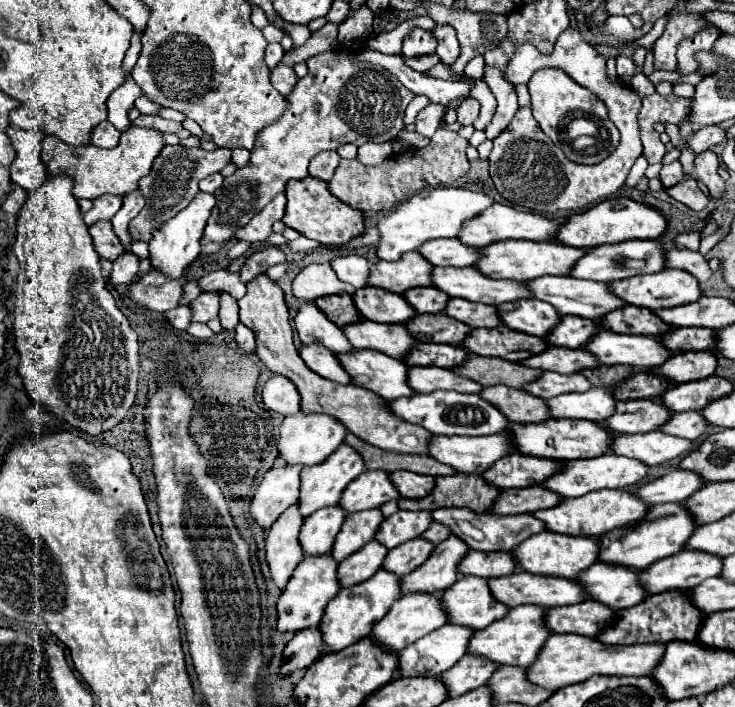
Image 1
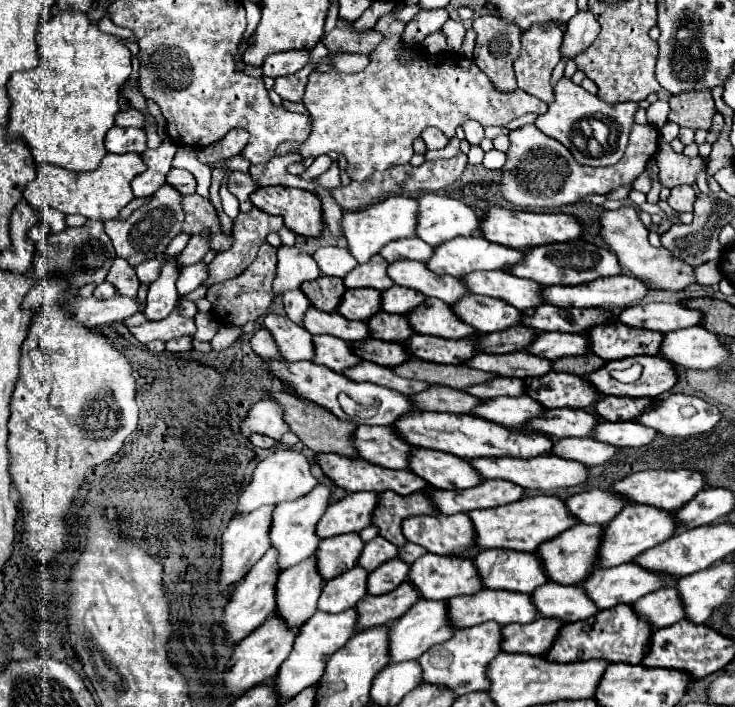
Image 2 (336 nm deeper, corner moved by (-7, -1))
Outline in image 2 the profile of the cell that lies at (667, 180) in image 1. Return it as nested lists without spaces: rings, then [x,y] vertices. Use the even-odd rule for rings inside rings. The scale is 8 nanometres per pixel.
[[[660,140],[660,148],[656,152],[656,162],[660,166],[660,182],[666,188],[682,186],[682,184],[696,184],[696,174],[704,168],[704,160],[688,158],[684,154],[678,154],[672,150],[672,146],[664,140]]]

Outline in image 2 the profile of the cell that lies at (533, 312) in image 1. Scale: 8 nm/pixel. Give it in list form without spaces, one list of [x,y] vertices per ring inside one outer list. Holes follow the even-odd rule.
[[[470,294],[458,300],[452,308],[460,320],[474,326],[482,334],[500,332],[520,324],[520,310],[508,306],[506,302],[500,302],[498,298]]]

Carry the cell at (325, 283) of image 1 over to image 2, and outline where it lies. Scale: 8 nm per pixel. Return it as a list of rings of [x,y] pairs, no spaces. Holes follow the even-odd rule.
[[[296,246],[278,248],[278,274],[272,288],[276,296],[288,290],[298,290],[302,282],[316,280],[318,276],[320,276],[320,268],[316,266],[316,260],[310,254],[300,252]]]

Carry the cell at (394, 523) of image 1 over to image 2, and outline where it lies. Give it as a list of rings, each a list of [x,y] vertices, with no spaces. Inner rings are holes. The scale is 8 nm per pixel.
[[[376,536],[372,542],[368,542],[368,544],[364,546],[358,564],[360,564],[362,568],[366,568],[368,572],[372,572],[372,570],[376,570],[380,564],[388,562],[390,558],[396,558],[398,550],[400,550],[400,548],[398,548],[398,546],[392,546],[392,542],[388,542],[386,538]]]

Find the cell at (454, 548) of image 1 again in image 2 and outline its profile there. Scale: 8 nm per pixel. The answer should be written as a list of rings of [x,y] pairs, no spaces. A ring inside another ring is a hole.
[[[402,582],[396,590],[384,596],[364,596],[358,604],[358,630],[382,626],[388,622],[394,622],[396,618],[404,616],[414,602],[420,600],[420,592],[412,586],[412,582]]]

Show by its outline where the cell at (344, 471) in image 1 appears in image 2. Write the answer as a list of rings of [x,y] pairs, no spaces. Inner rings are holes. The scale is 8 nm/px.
[[[318,484],[312,492],[304,494],[302,498],[292,500],[292,502],[280,502],[276,506],[276,510],[272,514],[270,540],[272,540],[272,546],[278,548],[278,552],[280,552],[280,562],[278,562],[280,570],[290,568],[316,552],[316,546],[320,544],[320,538],[316,536],[316,524],[330,504],[330,494],[332,494],[330,486]]]

